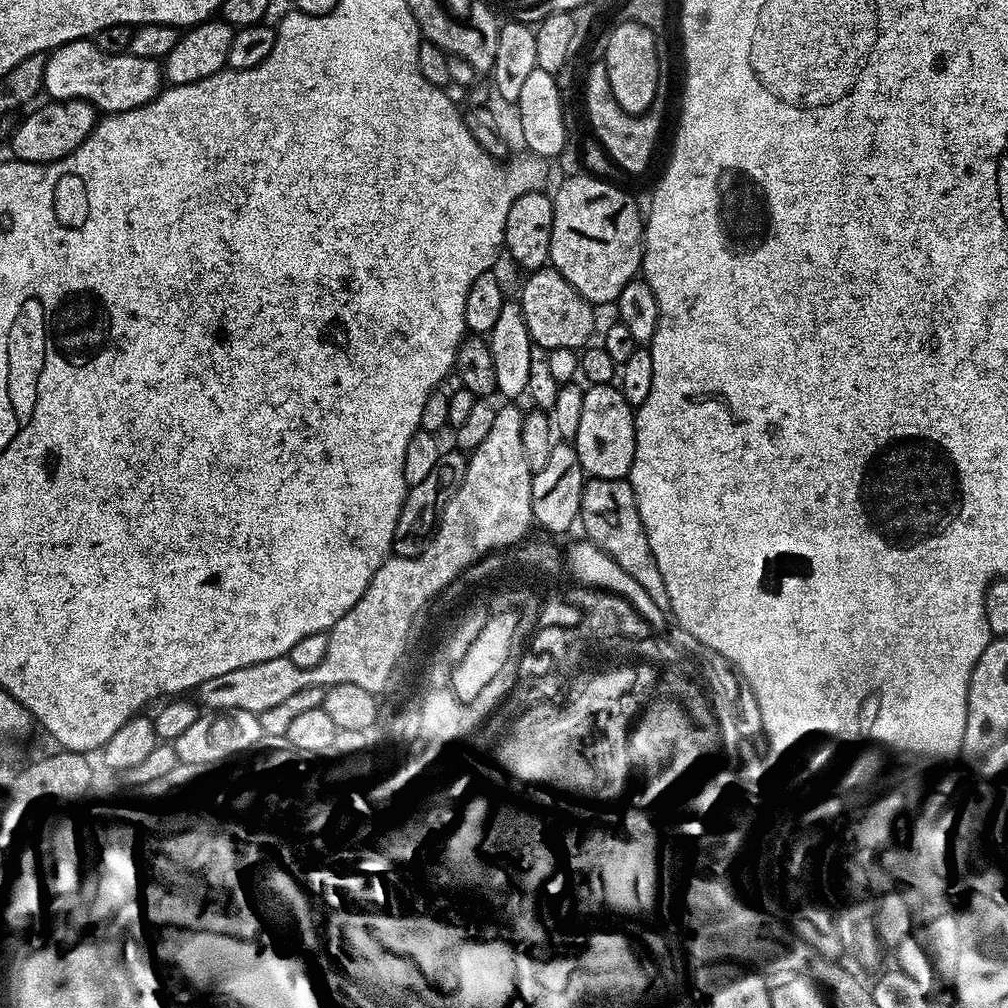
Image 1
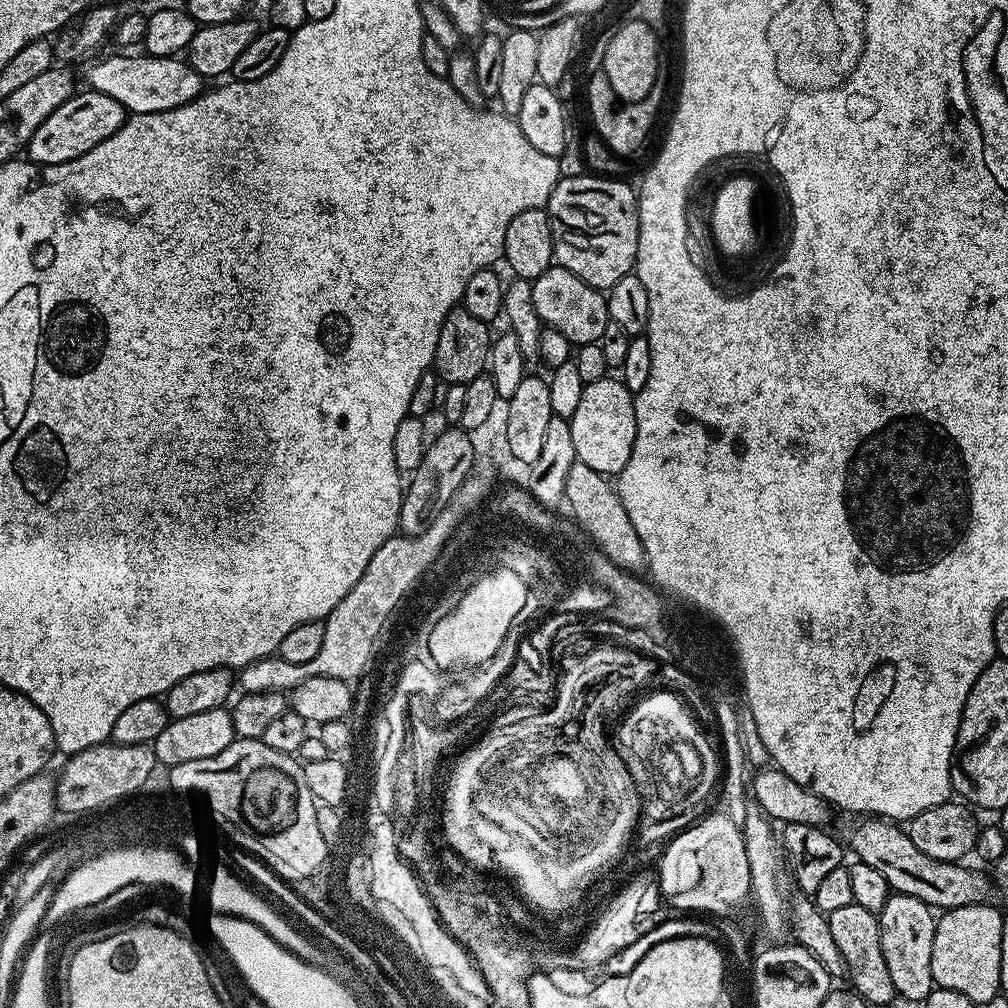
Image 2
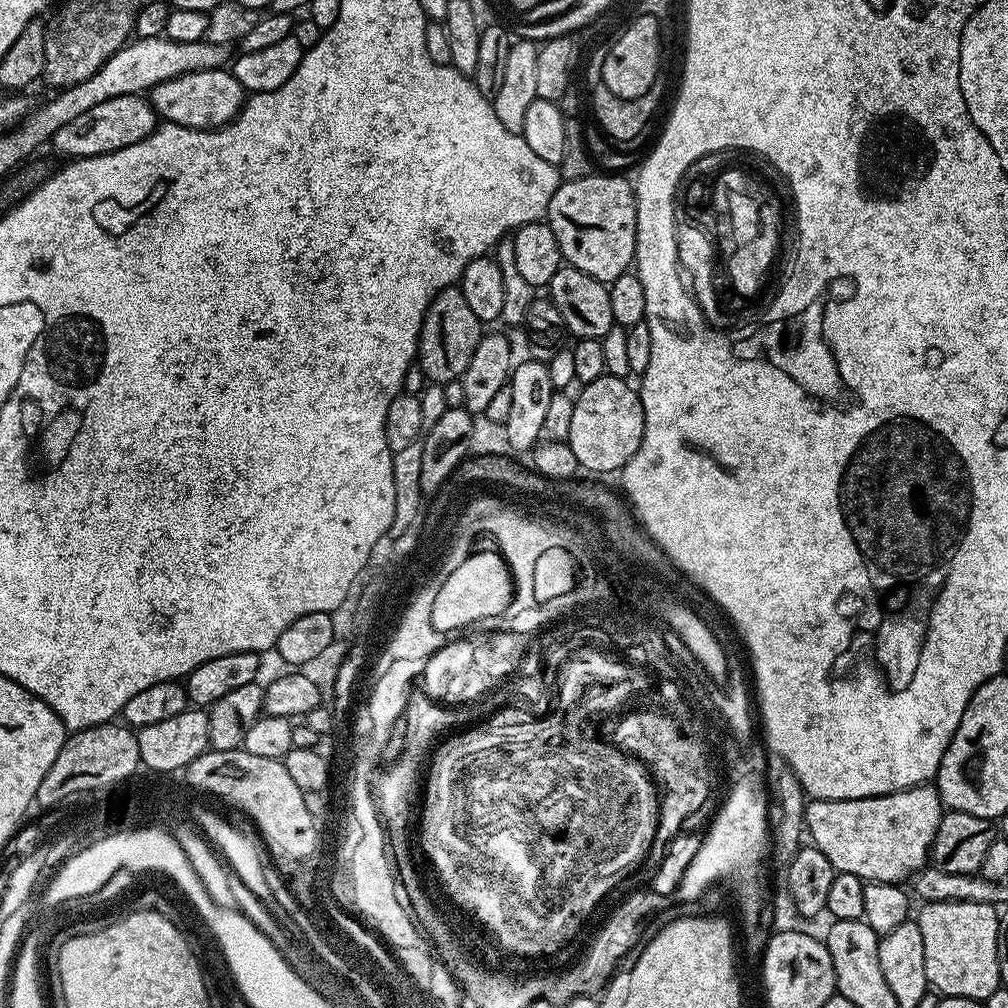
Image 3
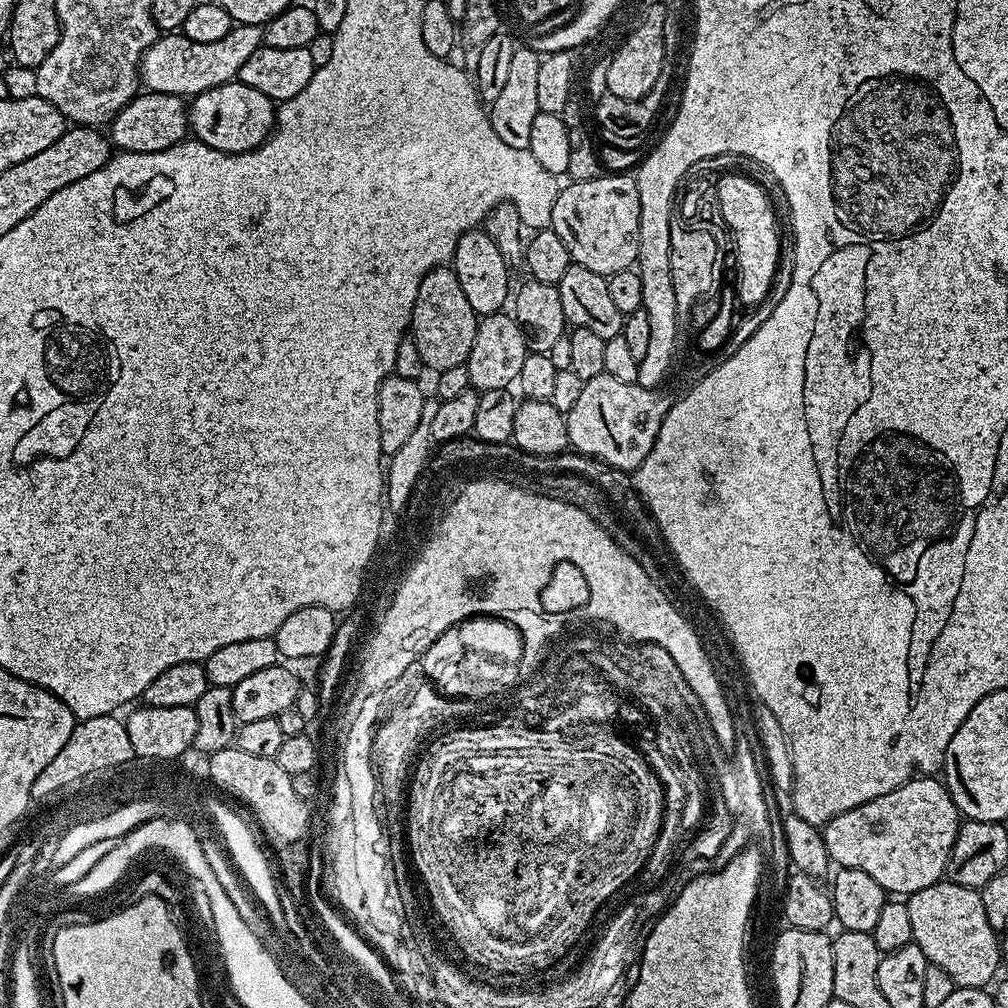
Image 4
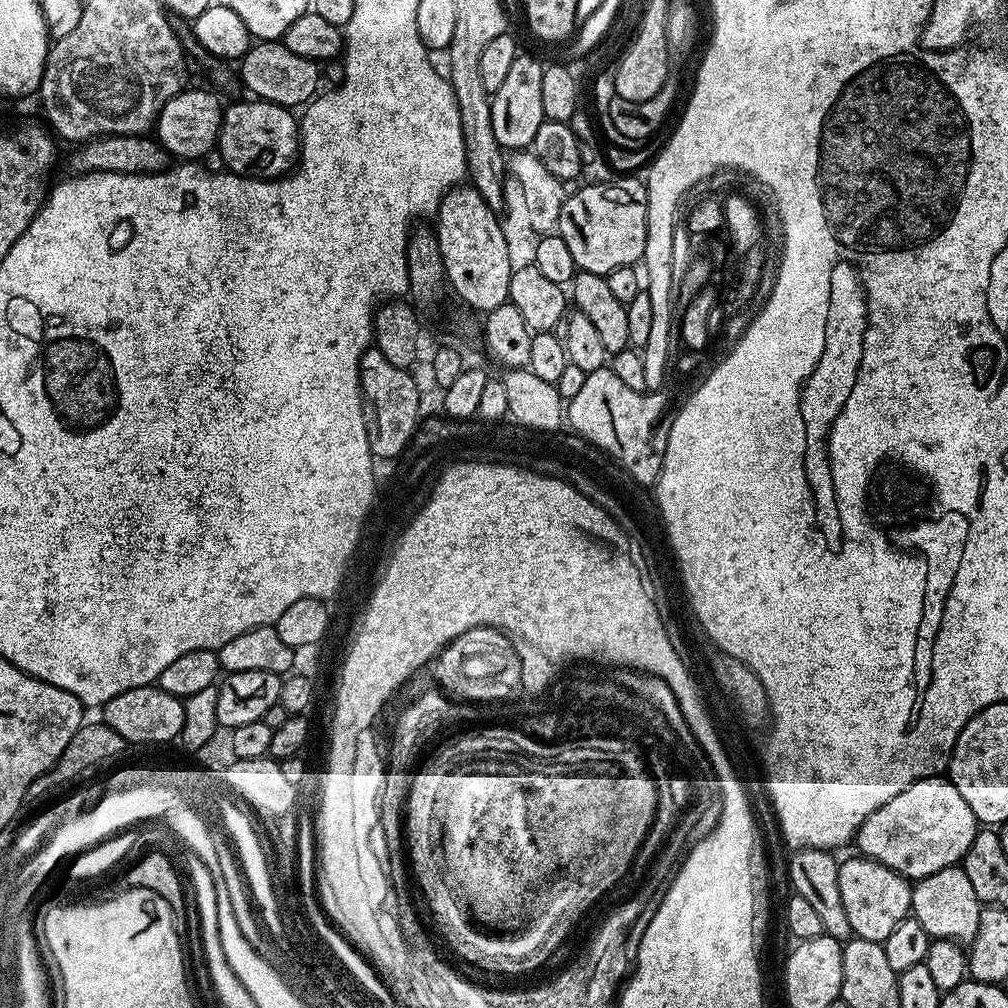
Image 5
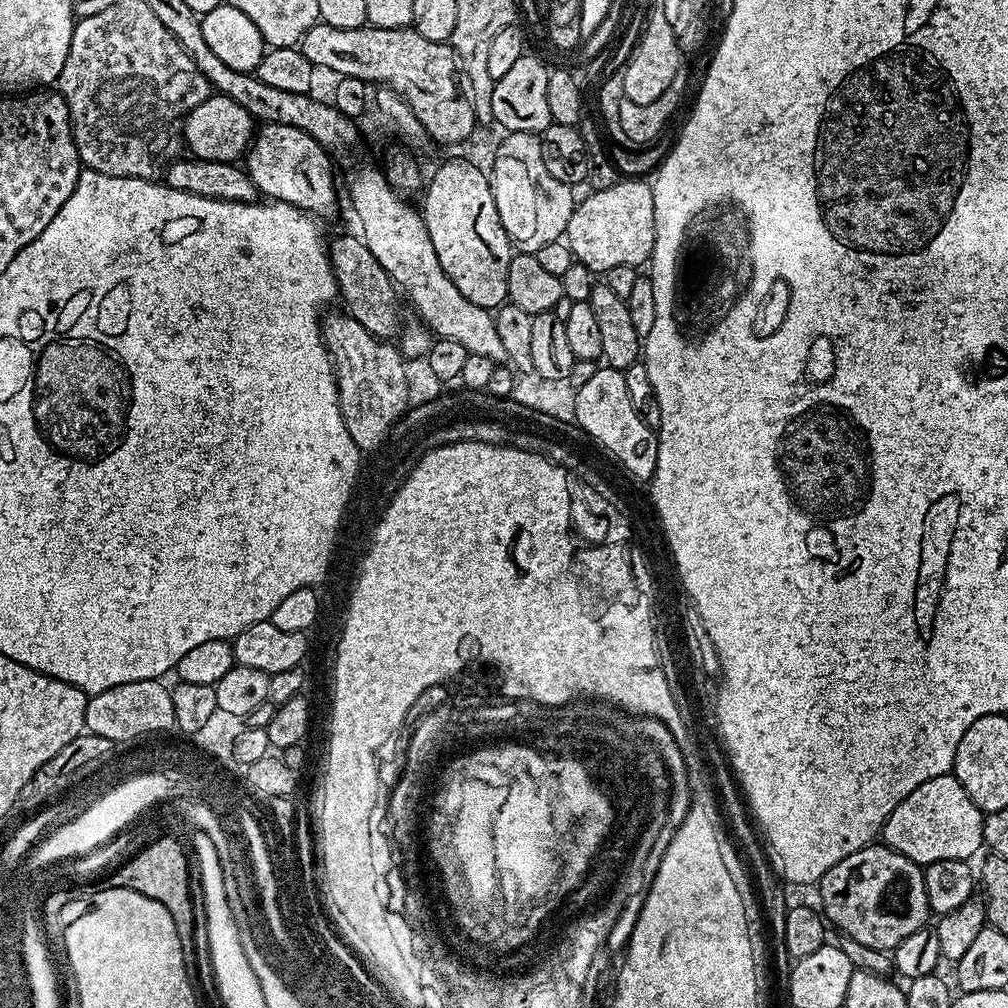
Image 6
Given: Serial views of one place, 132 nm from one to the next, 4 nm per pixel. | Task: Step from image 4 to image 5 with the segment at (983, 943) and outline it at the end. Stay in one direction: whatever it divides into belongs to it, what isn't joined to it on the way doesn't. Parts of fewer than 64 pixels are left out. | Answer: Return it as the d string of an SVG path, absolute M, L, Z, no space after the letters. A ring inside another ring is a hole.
M963 867L943 868L938 874L930 874L912 884L911 915L922 922L926 934L933 940L971 942L978 934L981 907L978 894L974 894L974 886L970 878L966 878Z

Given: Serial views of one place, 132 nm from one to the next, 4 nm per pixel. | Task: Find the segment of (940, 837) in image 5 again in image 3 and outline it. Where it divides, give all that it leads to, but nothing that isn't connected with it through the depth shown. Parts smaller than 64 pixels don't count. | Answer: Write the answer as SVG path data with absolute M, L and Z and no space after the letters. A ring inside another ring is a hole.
M931 783L919 784L917 788L903 788L890 794L854 798L853 800L814 800L809 799L804 810L804 826L807 835L812 835L811 843L826 858L837 872L854 874L859 880L900 884L916 875L929 863L932 843L938 834L938 826L945 814L944 802L940 793Z

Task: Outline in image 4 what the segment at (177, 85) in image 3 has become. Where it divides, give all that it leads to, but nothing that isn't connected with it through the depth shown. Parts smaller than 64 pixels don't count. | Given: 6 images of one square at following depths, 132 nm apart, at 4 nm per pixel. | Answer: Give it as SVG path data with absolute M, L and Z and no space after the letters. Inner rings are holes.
M239 78L191 97L187 109L191 135L214 150L222 150L228 156L254 150L267 140L276 126L277 105L266 98L266 94L246 86Z

